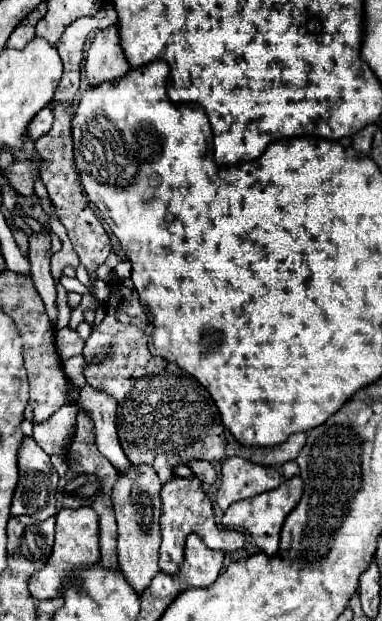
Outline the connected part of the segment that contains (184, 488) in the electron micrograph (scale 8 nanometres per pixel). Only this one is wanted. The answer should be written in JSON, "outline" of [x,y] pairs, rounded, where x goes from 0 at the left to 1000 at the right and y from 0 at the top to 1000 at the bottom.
{"outline":[[[516,767],[505,770],[453,770],[437,779],[427,779],[419,792],[427,815],[421,815],[419,853],[421,853],[421,899],[416,911],[432,924],[463,921],[479,908],[479,882],[484,882],[484,866],[505,857],[537,866],[537,876],[563,886],[584,889],[615,889],[636,879],[641,860],[626,853],[579,853],[563,844],[558,834],[558,813],[542,795],[526,786],[526,773]]]}

